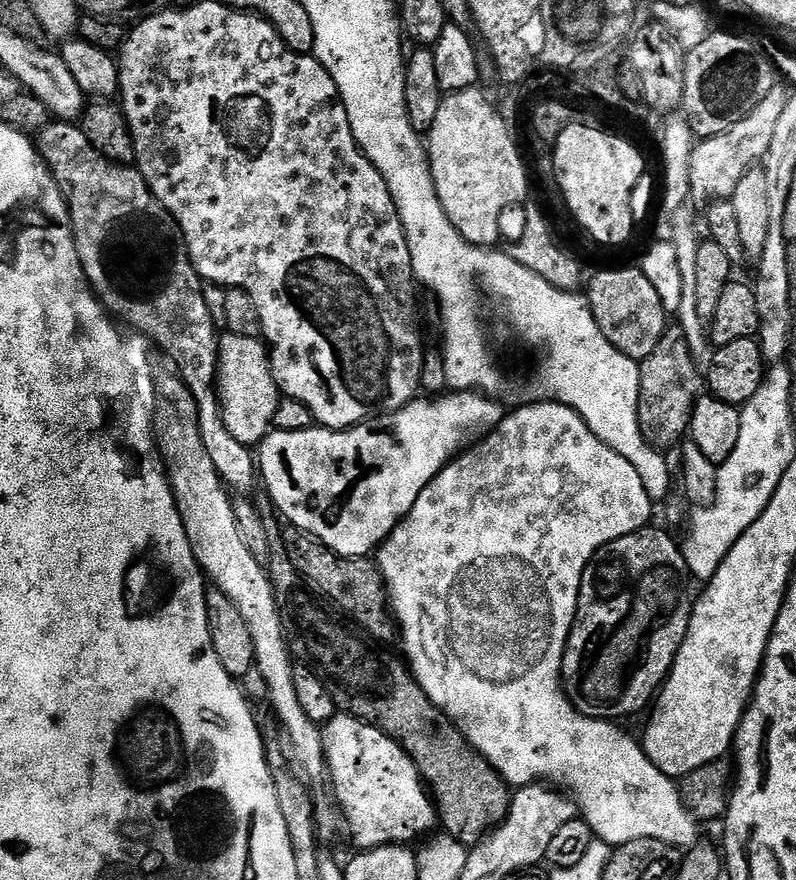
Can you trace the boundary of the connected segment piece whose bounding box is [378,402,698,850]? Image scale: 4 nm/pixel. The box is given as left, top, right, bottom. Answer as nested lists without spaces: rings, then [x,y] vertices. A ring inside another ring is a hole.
[[[528,402],[525,408],[520,408],[517,412],[509,411],[490,435],[457,456],[425,486],[422,494],[418,494],[418,502],[414,502],[400,525],[380,545],[378,563],[380,572],[384,575],[384,586],[388,589],[390,608],[398,625],[398,636],[404,639],[403,655],[412,677],[420,683],[424,693],[435,702],[437,708],[471,742],[473,750],[483,754],[509,786],[525,788],[527,784],[547,782],[563,790],[575,800],[583,820],[592,828],[593,837],[606,841],[610,846],[634,842],[638,838],[654,838],[658,842],[671,844],[677,850],[691,850],[698,843],[698,821],[684,805],[677,781],[662,774],[662,770],[650,762],[637,737],[635,740],[634,737],[627,736],[619,728],[619,723],[582,715],[570,702],[562,683],[564,651],[580,606],[580,587],[586,566],[594,559],[599,548],[606,547],[626,534],[634,534],[639,528],[649,527],[651,520],[648,519],[652,516],[652,508],[654,502],[646,494],[646,486],[642,486],[638,470],[634,470],[634,466],[630,466],[622,454],[599,440],[573,408],[555,402]]]

